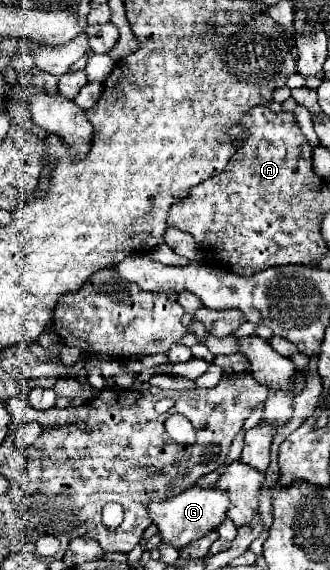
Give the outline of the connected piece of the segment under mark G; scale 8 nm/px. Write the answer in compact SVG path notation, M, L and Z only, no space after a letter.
M190 487L188 491L182 491L180 495L170 497L166 501L160 501L160 503L152 501L148 505L148 511L150 511L152 523L158 527L162 541L180 551L188 543L200 539L202 535L206 535L208 531L218 527L226 519L228 505L230 505L230 501L228 501L228 495L224 491L218 491L214 487L212 489Z

